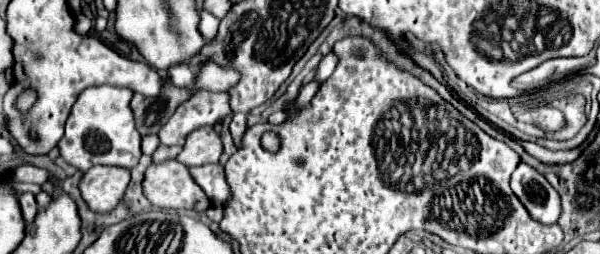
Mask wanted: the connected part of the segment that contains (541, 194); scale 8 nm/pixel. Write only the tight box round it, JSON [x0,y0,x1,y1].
[511,162,561,224]

